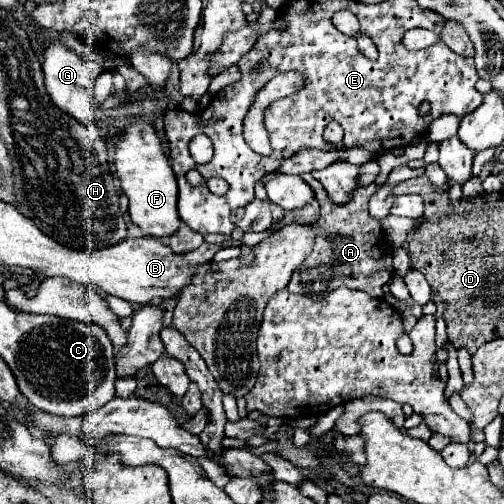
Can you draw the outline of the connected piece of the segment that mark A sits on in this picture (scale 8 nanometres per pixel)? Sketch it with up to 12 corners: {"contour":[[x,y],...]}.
{"contour":[[394,169],[336,206],[320,182],[314,246],[288,290],[324,298],[338,286],[382,298],[392,252],[368,198],[417,178]]}

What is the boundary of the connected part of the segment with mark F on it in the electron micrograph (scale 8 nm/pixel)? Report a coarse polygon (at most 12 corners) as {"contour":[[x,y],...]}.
{"contour":[[132,120],[112,154],[144,238],[178,232],[178,184],[156,130]]}

